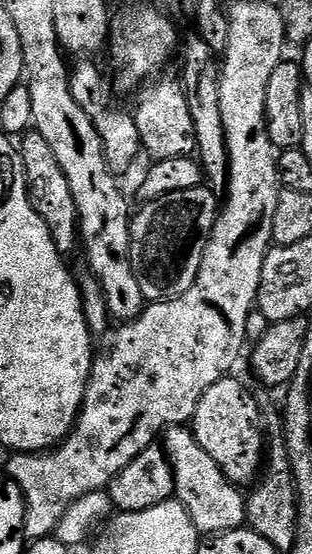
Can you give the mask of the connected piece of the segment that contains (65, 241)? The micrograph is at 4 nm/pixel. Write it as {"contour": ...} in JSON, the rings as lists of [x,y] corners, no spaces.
{"contour":[[[34,131],[25,133],[22,136],[19,150],[26,171],[30,203],[39,217],[45,219],[59,253],[69,255],[69,252],[75,247],[77,249],[79,245],[79,216],[76,211],[76,201],[69,188],[69,181],[65,178],[64,171],[58,166],[49,143],[45,142],[40,133]]]}

